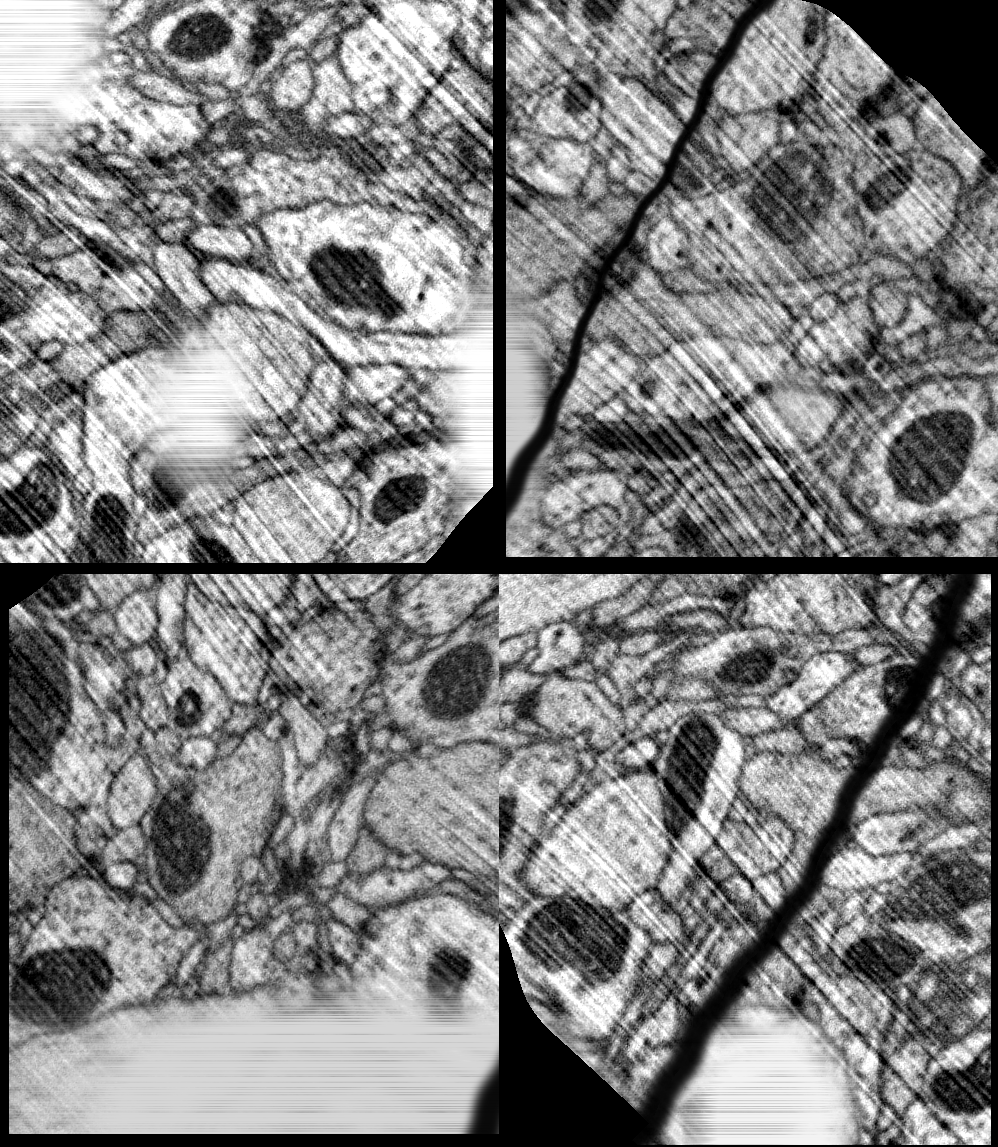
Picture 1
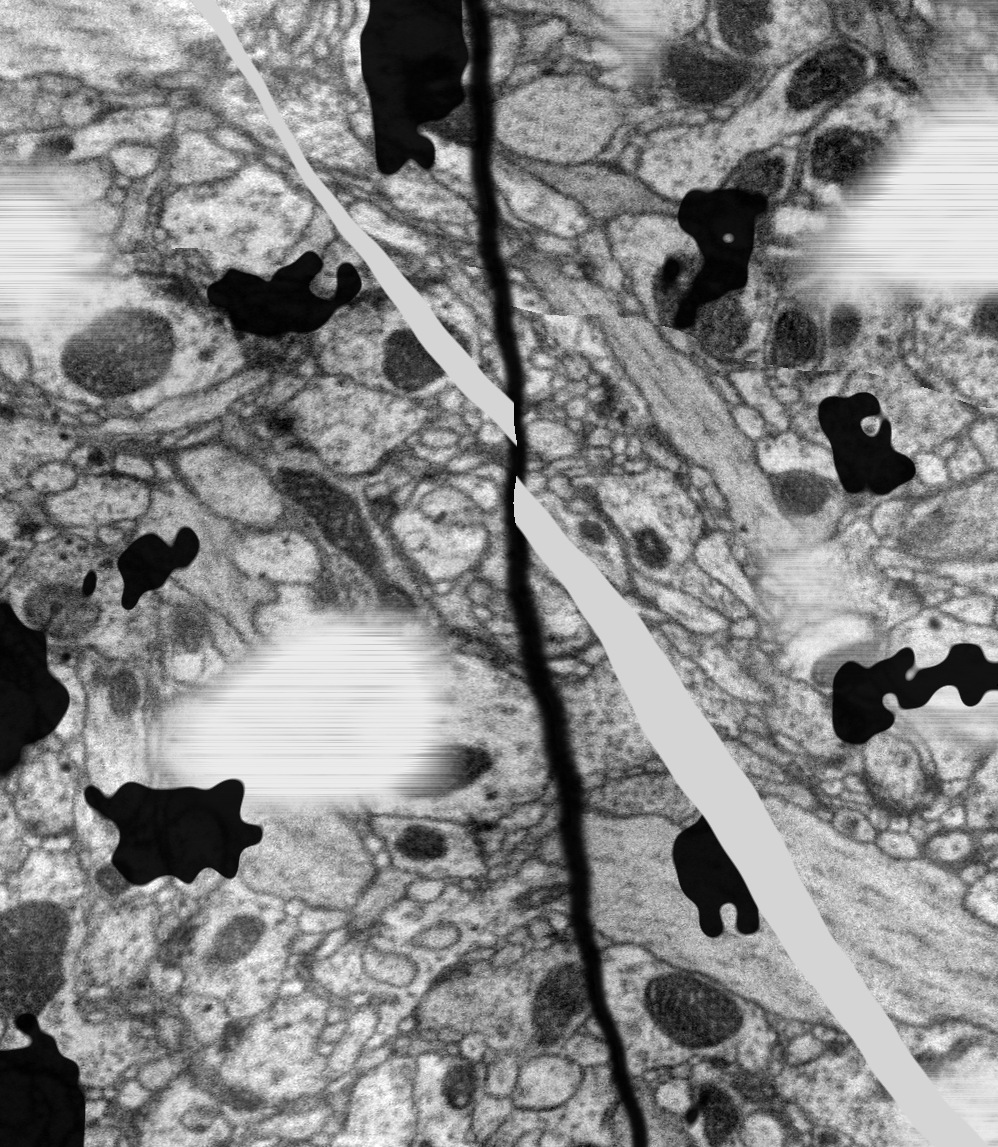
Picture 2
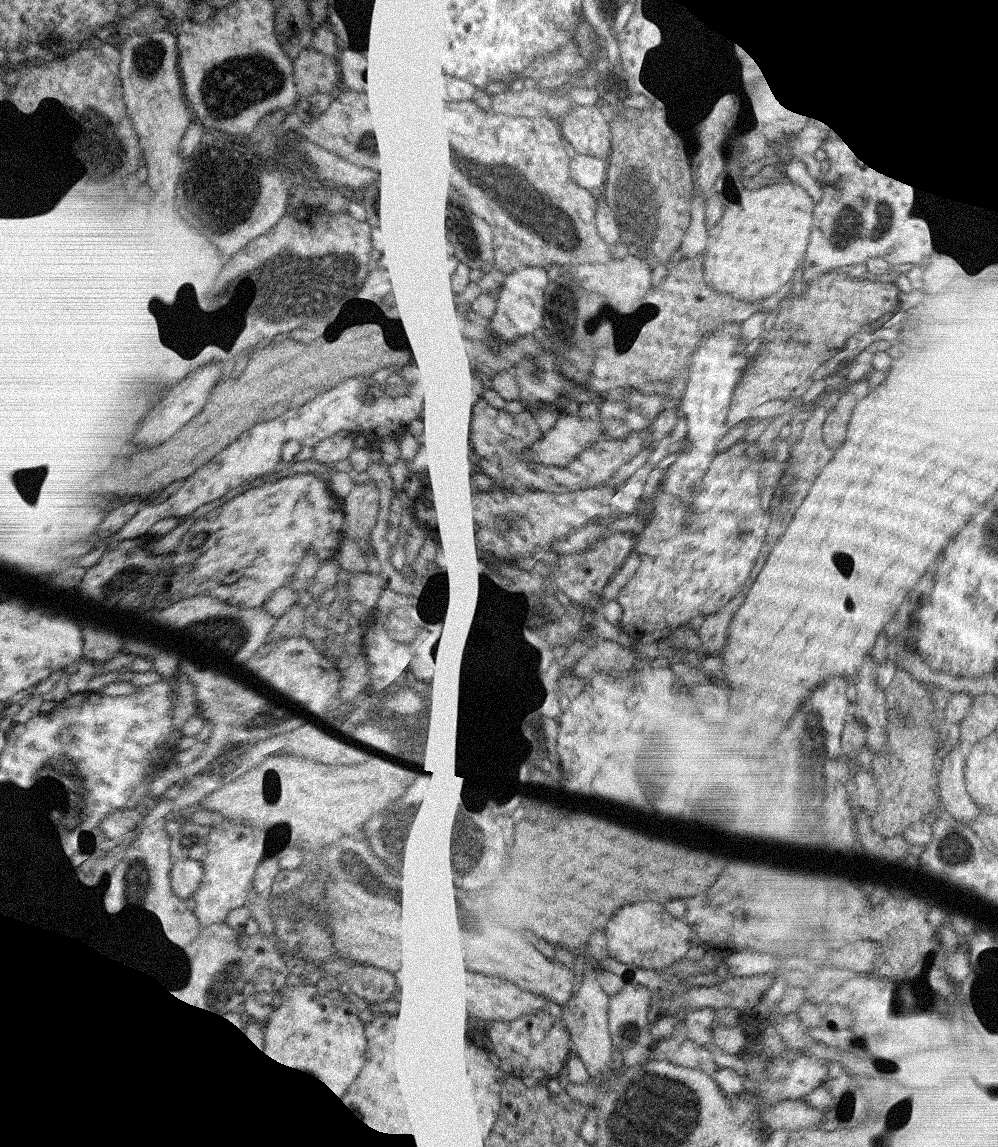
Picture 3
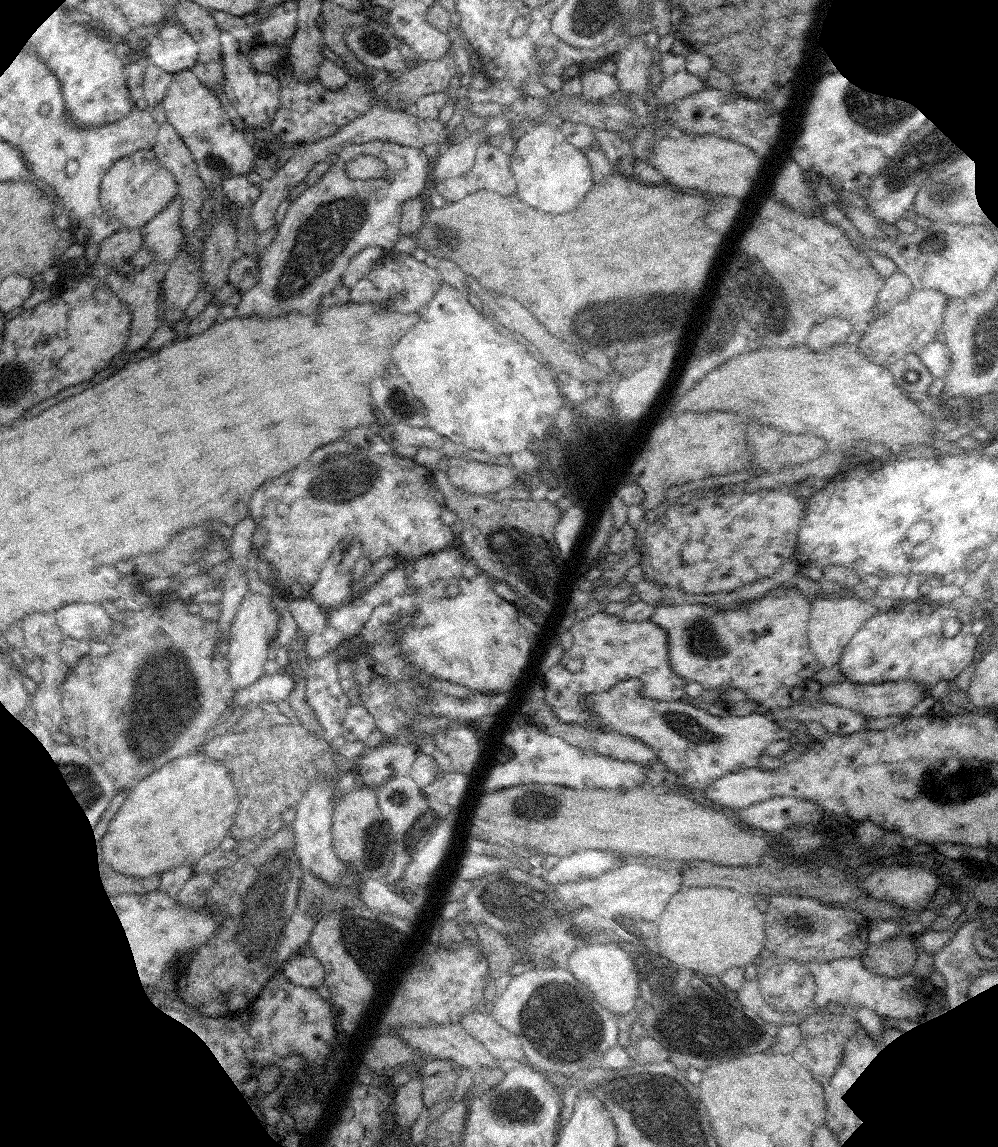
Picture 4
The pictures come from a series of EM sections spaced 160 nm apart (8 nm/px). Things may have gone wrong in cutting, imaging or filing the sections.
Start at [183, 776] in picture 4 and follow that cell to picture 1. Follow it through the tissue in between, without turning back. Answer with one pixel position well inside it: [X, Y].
[618, 840]

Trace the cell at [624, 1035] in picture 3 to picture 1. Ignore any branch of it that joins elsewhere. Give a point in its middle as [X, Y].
[570, 112]

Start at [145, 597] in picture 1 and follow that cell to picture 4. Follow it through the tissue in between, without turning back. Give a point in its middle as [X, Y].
[173, 48]

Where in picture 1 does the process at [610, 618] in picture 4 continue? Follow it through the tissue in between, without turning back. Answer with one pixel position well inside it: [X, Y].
[96, 96]

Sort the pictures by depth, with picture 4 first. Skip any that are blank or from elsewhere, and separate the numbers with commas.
4, 3, 2, 1

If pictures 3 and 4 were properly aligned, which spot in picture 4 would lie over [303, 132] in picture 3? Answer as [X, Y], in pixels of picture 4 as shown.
[467, 1040]

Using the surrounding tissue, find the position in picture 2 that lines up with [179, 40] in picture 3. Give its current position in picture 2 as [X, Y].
[874, 83]

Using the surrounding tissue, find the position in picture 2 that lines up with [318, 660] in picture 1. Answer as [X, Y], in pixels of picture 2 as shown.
[304, 1056]

